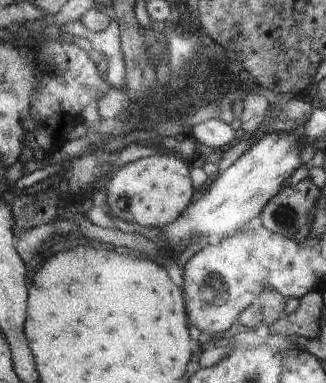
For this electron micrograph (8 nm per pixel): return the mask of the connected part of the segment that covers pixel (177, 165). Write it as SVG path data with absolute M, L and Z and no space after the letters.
M170 152L125 165L105 184L113 214L123 220L149 228L163 229L174 224L194 202L192 165L192 162L182 156Z

